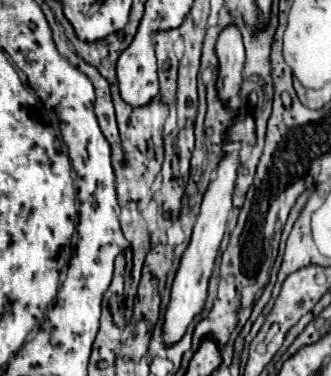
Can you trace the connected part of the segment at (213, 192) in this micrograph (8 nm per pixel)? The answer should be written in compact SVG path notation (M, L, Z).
M247 110L243 116L239 116L231 130L229 130L229 138L223 146L223 152L225 152L225 158L221 160L217 172L215 172L215 178L213 182L209 184L205 196L203 196L203 204L201 204L201 212L199 212L199 218L195 222L195 228L193 228L193 236L191 236L191 242L185 250L185 254L181 256L181 264L179 264L179 270L175 274L175 280L173 280L173 288L171 288L171 302L167 306L167 312L165 312L165 322L163 322L163 342L165 346L171 346L175 342L179 342L183 338L183 334L187 332L187 326L193 322L193 318L203 310L205 306L205 300L207 300L207 284L209 284L209 278L211 278L211 272L213 272L213 266L215 266L215 258L217 258L217 252L219 252L219 244L221 244L221 238L225 234L225 224L227 224L227 216L231 212L231 194L233 194L233 186L235 186L235 178L237 178L237 168L239 168L239 148L243 144L253 144L255 140L255 120L251 118L251 110Z

